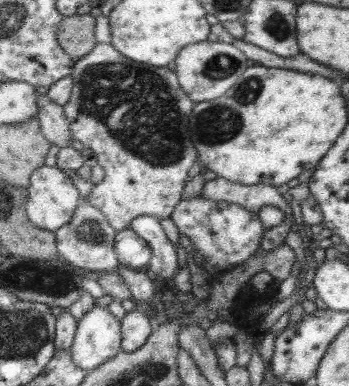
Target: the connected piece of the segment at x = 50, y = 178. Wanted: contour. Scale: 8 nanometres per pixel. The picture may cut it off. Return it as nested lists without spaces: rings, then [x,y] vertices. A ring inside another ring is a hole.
[[[44,164],[34,169],[27,189],[26,212],[29,221],[37,228],[53,231],[54,233],[64,227],[66,223],[69,223],[77,207],[82,202],[77,187],[73,184],[72,179],[69,178],[67,171],[56,166],[47,167]]]

